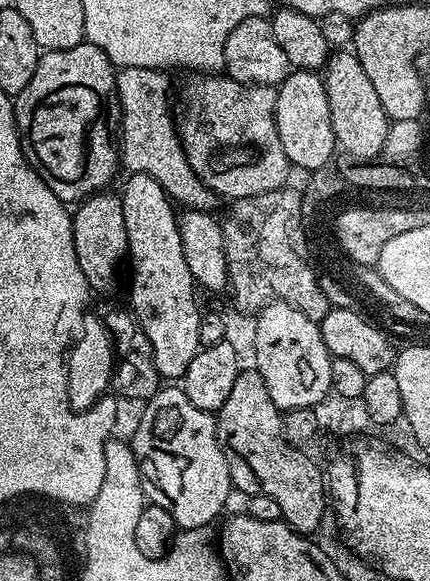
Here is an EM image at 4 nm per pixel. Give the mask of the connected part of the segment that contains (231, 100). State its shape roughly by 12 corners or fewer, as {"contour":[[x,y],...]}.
{"contour":[[221,72],[185,82],[179,133],[214,195],[271,192],[290,163],[277,92]]}

